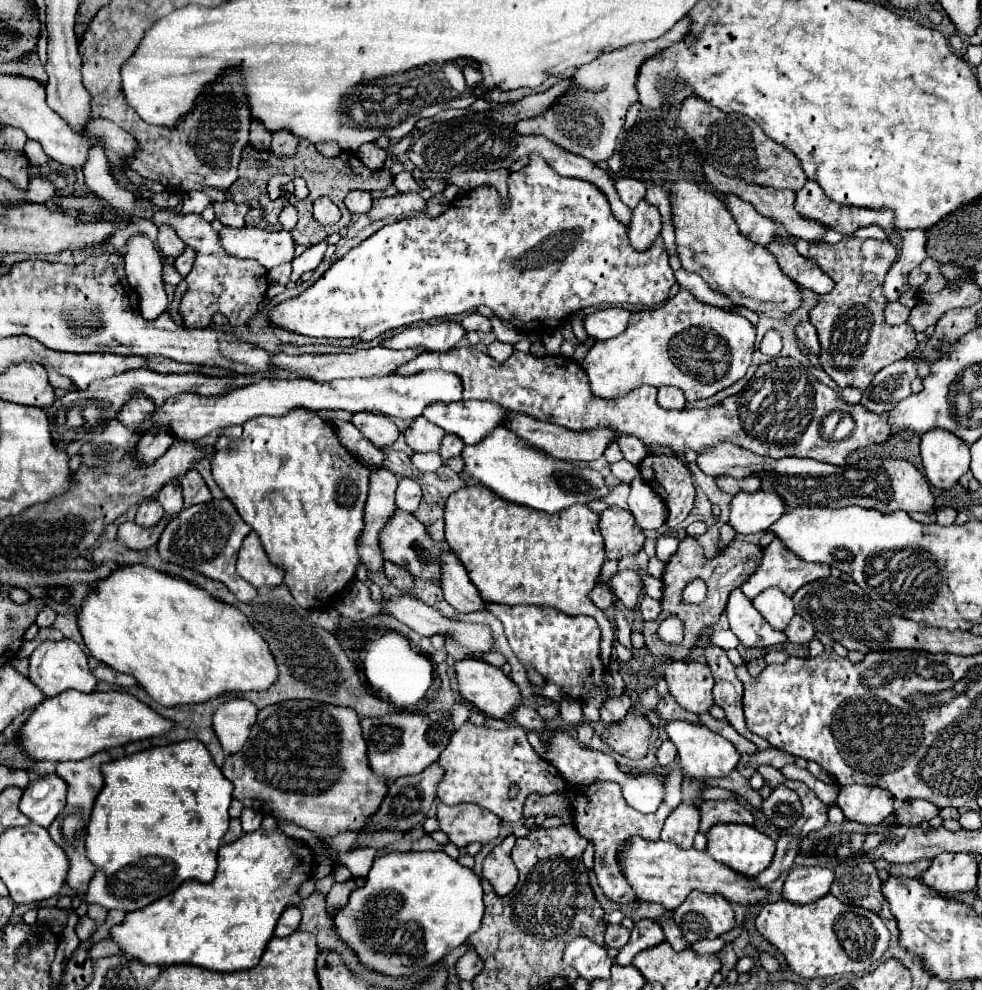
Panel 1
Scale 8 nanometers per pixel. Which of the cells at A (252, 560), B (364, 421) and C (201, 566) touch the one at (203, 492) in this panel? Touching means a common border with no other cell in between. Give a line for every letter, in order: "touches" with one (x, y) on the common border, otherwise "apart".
A: apart
B: apart
C: touches (199, 503)

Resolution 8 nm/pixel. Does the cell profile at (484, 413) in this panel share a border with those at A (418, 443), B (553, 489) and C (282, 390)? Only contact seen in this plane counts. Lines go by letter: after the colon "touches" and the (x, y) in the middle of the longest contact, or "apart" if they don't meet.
A: touches (434, 424)
B: touches (483, 437)
C: touches (438, 401)

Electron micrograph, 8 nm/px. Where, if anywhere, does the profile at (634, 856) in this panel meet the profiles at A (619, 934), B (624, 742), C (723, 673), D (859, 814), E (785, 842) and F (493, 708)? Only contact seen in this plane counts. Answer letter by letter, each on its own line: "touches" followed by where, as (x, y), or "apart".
A: apart
B: apart
C: apart
D: apart
E: touches (758, 884)
F: apart

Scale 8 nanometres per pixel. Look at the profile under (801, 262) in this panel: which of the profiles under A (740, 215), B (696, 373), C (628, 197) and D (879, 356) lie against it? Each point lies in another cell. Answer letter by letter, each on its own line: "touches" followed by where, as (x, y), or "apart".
A: touches (771, 242)
B: apart
C: apart
D: touches (818, 267)

